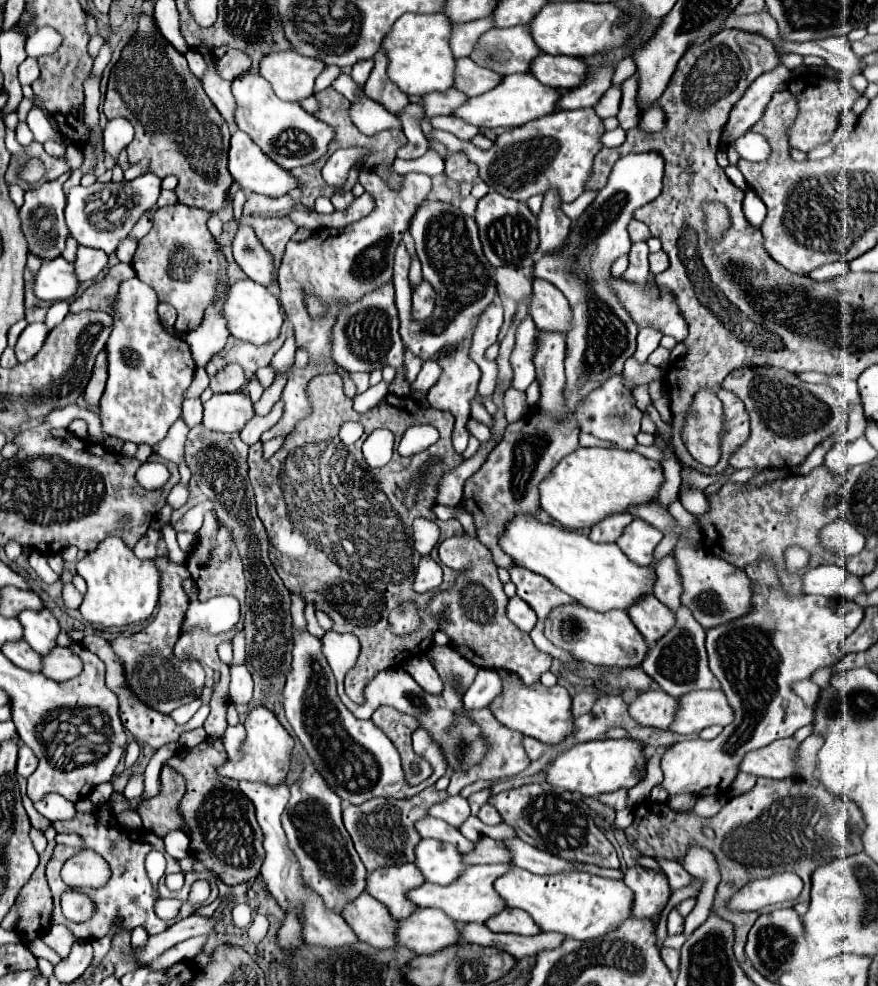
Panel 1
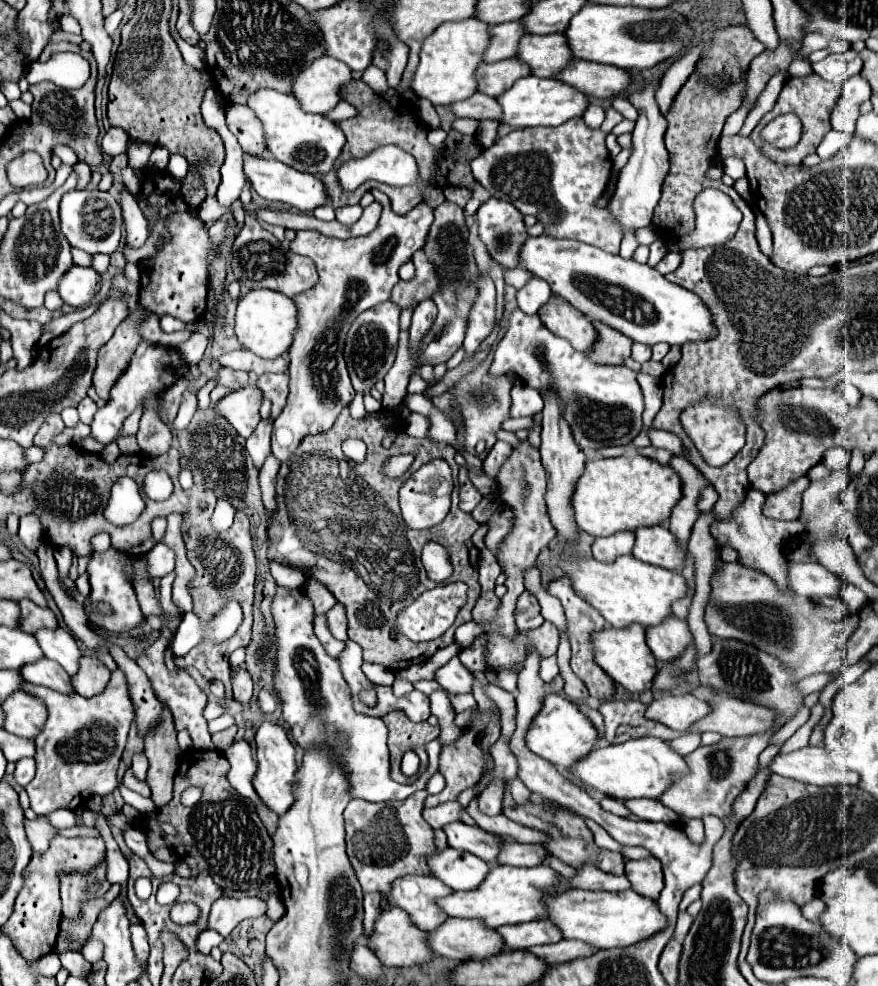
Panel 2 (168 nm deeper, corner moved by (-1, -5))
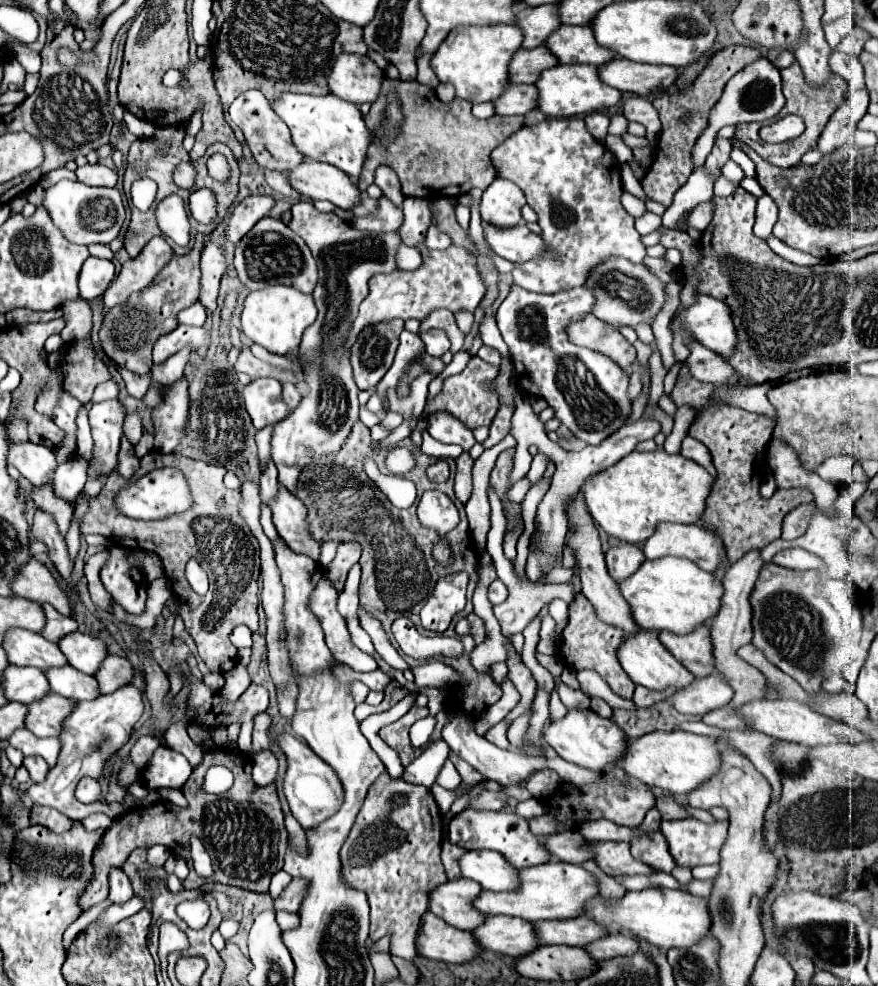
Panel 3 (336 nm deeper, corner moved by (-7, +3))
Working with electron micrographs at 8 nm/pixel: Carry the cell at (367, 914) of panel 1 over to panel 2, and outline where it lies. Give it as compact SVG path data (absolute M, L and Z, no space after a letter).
M390 908L384 910L380 914L380 918L376 920L374 932L372 936L366 940L366 946L380 958L380 962L384 966L418 966L424 962L430 962L434 958L434 952L430 950L430 946L426 944L428 940L428 932L420 930L416 924L410 922L410 916L400 910L400 908Z

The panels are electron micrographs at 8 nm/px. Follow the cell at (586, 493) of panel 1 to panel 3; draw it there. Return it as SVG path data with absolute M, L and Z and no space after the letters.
M662 448L654 452L630 452L610 468L604 468L602 472L596 472L592 478L586 480L584 484L584 498L588 512L592 514L594 522L612 538L622 540L622 542L636 542L642 544L646 542L658 522L680 522L680 524L694 524L706 508L706 498L710 494L712 478L710 474L698 466L696 462L676 454L668 454Z

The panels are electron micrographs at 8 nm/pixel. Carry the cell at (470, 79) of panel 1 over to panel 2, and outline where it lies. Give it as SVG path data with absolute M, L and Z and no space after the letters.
M518 58L494 62L494 64L480 64L478 90L488 96L500 96L500 94L504 94L504 90L512 88L512 84L518 78L528 76L528 74L530 74L528 64L520 62Z

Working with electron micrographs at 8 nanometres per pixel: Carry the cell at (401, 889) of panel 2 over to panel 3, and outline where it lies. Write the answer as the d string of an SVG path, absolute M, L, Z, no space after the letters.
M468 878L448 880L428 892L428 910L454 928L472 930L484 920L484 914L472 906L480 890L480 884Z

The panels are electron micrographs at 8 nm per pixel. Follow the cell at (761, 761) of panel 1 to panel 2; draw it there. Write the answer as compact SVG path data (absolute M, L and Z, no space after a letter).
M806 746L802 750L790 752L790 754L778 754L772 764L772 772L794 778L806 784L816 786L838 786L838 784L852 784L856 786L858 774L852 770L836 770L828 760L824 748L812 748Z

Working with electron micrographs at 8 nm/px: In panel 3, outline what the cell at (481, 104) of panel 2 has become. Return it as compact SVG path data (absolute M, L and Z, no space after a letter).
M508 84L496 100L492 100L496 114L512 116L526 114L536 108L536 86L534 84Z

